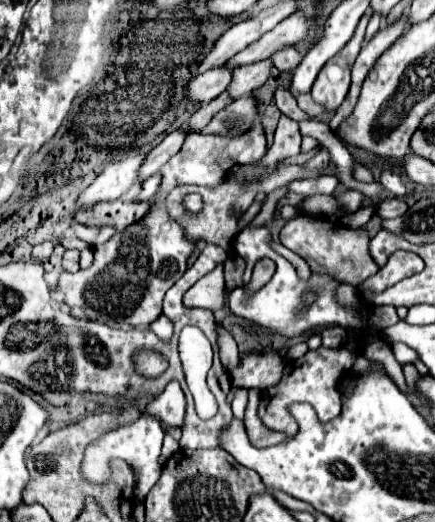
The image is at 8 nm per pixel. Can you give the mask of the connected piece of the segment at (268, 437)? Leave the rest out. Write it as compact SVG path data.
M249 390L249 404L247 404L243 422L251 444L257 448L267 448L267 446L279 444L281 438L285 440L287 436L283 436L281 432L271 432L269 428L261 426L261 420L257 420L257 406L259 406L259 390Z

